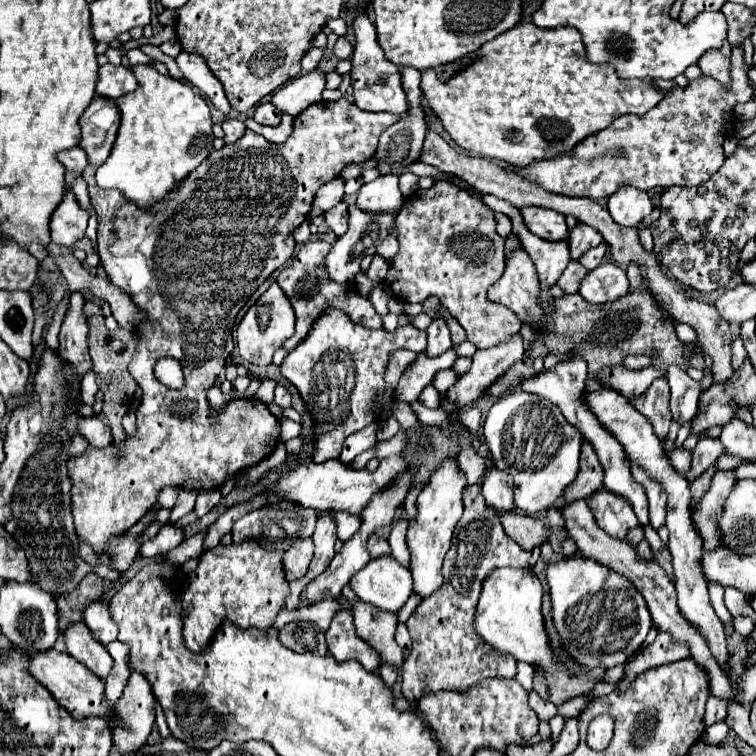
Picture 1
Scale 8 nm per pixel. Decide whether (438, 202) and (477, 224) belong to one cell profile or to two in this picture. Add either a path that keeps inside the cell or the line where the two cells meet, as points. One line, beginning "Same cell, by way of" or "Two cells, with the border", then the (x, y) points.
Same cell, by way of (470, 223)

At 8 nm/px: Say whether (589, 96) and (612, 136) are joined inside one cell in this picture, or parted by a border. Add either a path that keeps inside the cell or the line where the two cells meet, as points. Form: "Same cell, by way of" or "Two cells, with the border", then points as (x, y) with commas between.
Two cells, with the border (583, 141), (586, 138), (593, 137), (594, 134), (601, 133), (602, 130), (611, 126), (616, 118), (631, 114)

